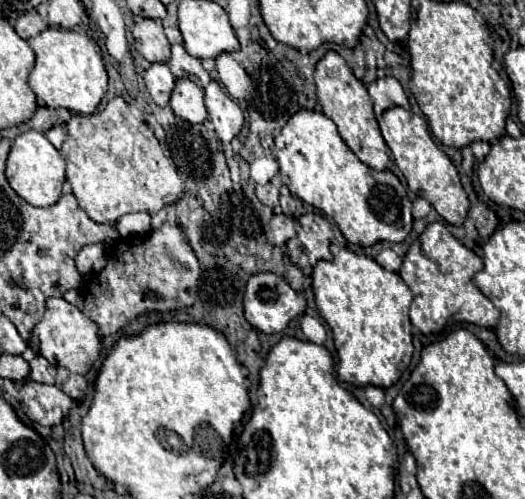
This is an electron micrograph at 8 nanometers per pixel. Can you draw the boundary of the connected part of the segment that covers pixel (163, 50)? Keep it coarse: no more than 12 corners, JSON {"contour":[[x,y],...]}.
{"contour":[[137,19],[135,49],[151,63],[169,59],[161,21]]}

